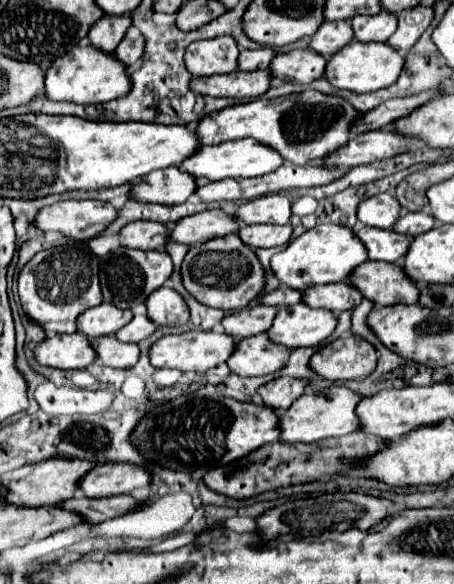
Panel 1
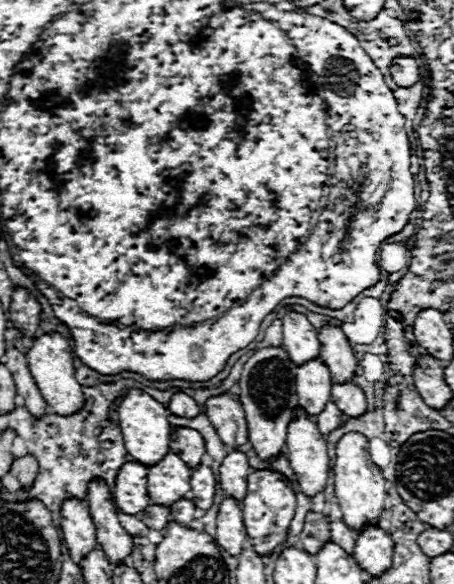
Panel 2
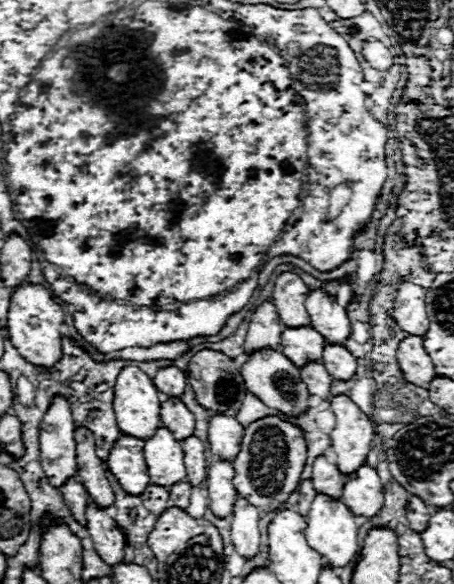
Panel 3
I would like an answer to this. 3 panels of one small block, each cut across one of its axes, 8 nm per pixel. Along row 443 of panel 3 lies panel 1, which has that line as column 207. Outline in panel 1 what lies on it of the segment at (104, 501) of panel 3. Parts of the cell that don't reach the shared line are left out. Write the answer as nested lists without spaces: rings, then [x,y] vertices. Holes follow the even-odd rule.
[[[270,70],[232,72],[220,76],[192,78],[190,88],[204,96],[230,96],[230,98],[256,98],[270,90]]]

